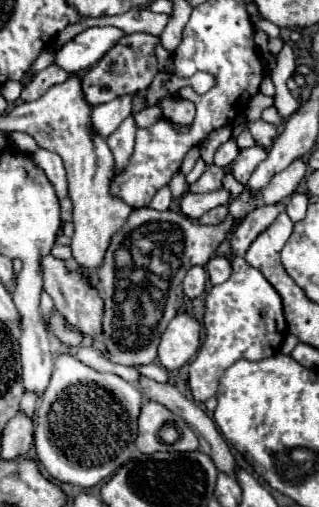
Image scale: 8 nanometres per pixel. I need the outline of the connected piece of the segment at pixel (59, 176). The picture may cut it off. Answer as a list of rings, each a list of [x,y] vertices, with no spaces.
[[[38,149],[36,153],[32,153],[32,159],[44,169],[46,177],[50,179],[50,183],[56,189],[56,195],[60,199],[68,197],[68,189],[66,189],[66,171],[62,165],[62,159],[56,153],[50,153],[48,149]]]

